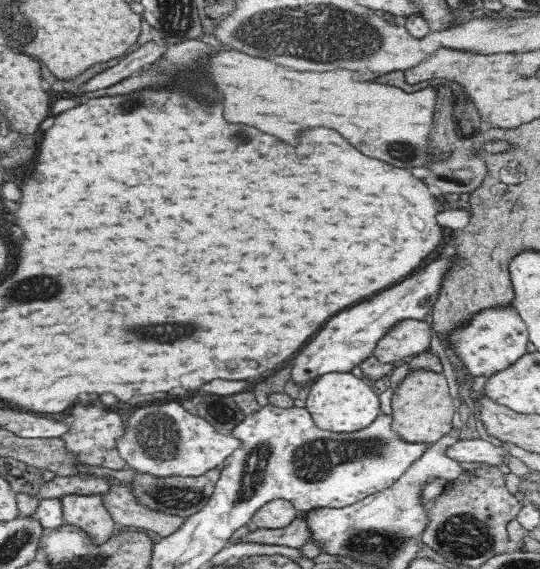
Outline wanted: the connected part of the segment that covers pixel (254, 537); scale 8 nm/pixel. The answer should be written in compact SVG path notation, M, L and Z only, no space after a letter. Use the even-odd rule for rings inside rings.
M294 519L284 528L255 528L246 533L242 542L256 542L256 544L278 544L278 546L290 546L290 548L300 548L303 543L308 542L308 525L303 519Z

